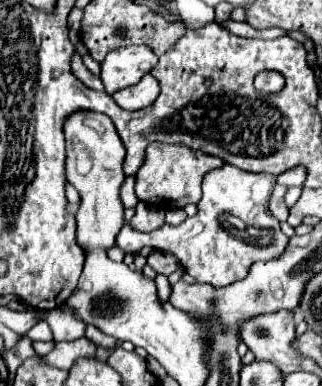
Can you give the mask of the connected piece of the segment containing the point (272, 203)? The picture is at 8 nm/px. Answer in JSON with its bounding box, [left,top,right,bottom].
[269,186,289,222]

